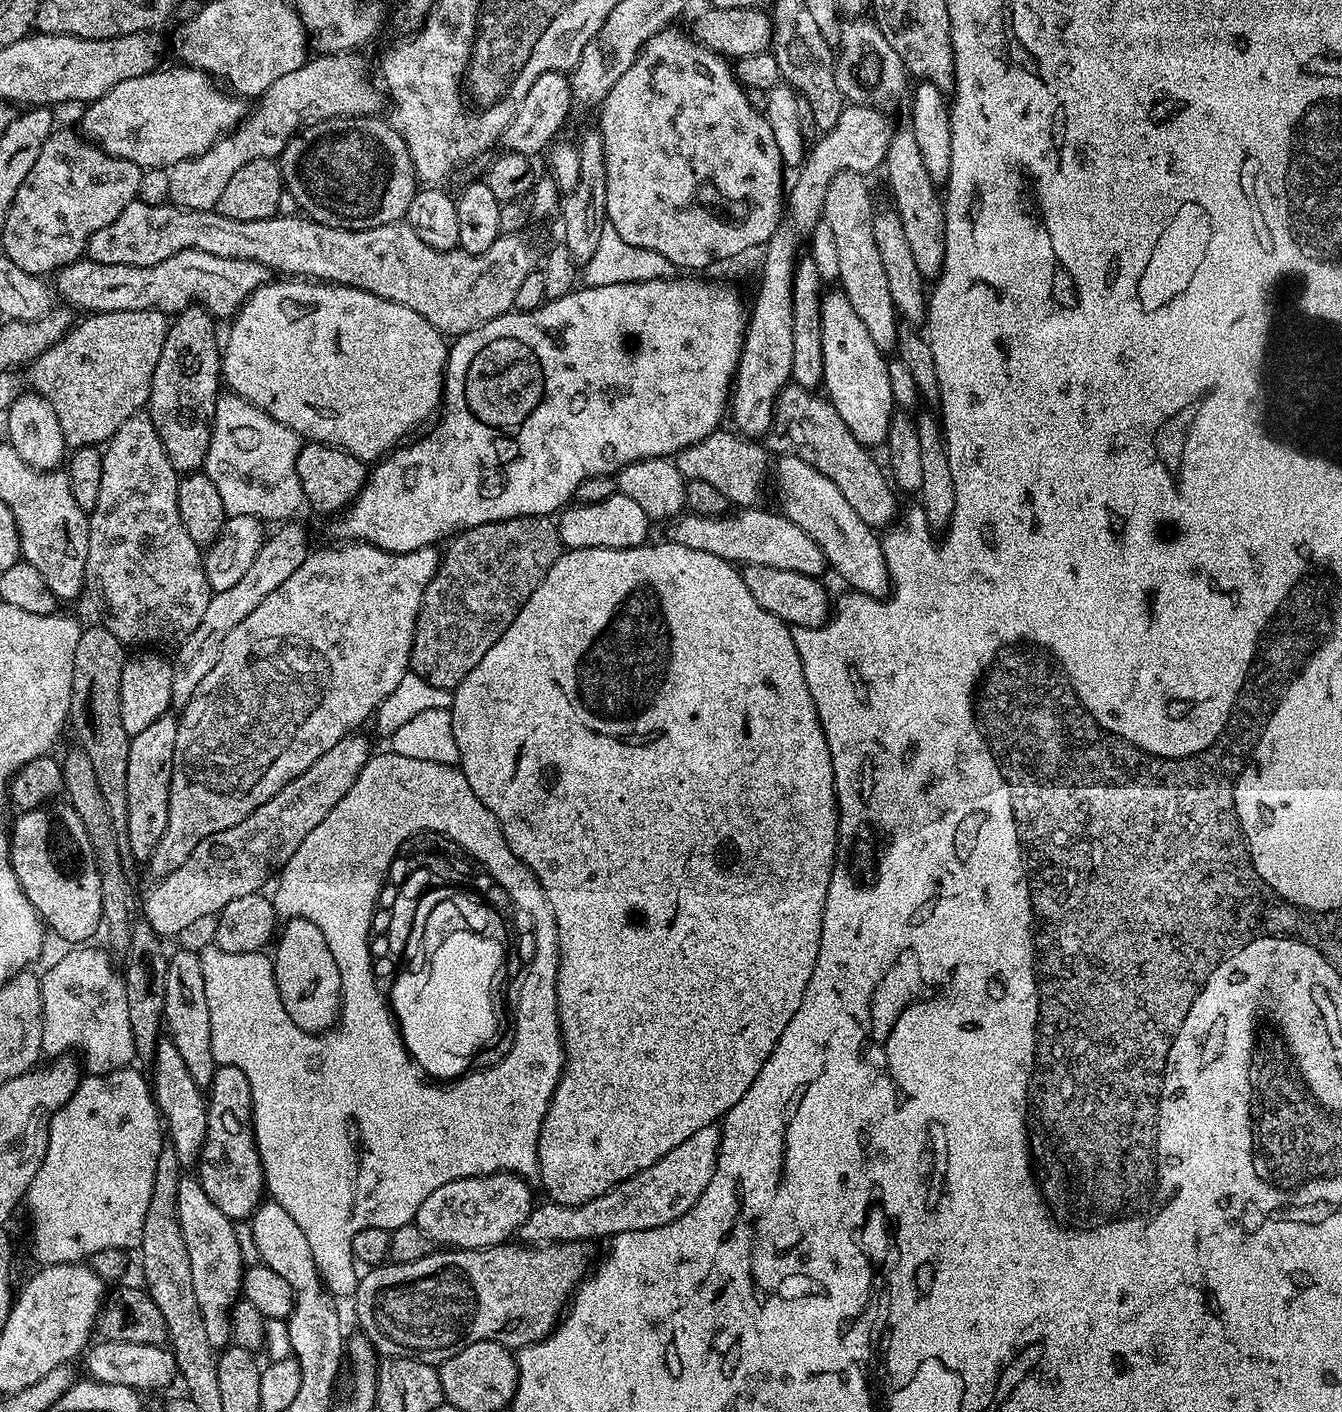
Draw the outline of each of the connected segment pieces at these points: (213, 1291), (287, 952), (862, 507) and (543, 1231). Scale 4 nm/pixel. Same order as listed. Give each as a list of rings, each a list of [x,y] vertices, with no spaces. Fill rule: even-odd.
[[[181,1179],[177,1198],[178,1222],[181,1223],[182,1238],[190,1258],[191,1277],[195,1297],[201,1307],[205,1320],[206,1338],[213,1349],[223,1350],[232,1340],[232,1322],[230,1313],[237,1300],[242,1296],[242,1277],[246,1267],[245,1254],[236,1237],[236,1224],[206,1198],[199,1179]]]
[[[303,918],[287,922],[279,933],[274,955],[274,975],[282,1006],[286,1006],[286,1014],[290,1014],[294,1026],[303,1032],[326,1032],[340,1018],[342,978],[338,974],[338,962],[334,962],[334,954],[330,954],[330,946],[326,946],[326,938],[322,938],[322,930],[314,922]]]
[[[789,383],[788,387],[776,395],[776,409],[772,415],[772,424],[766,433],[766,447],[769,453],[780,456],[797,456],[802,462],[806,462],[814,470],[818,470],[818,474],[824,474],[826,478],[830,478],[830,482],[834,482],[834,486],[838,486],[838,490],[842,490],[846,502],[850,502],[851,508],[858,513],[858,518],[862,518],[862,522],[869,524],[873,530],[887,529],[897,519],[897,489],[886,475],[881,461],[879,464],[868,453],[871,451],[865,445],[860,444],[858,438],[854,438],[854,434],[850,434],[850,426],[846,426],[846,422],[842,422],[842,417],[838,414],[838,410],[834,410],[832,403],[823,395],[816,395],[820,394],[800,388],[794,383]]]
[[[719,1123],[690,1134],[682,1146],[674,1146],[654,1166],[634,1174],[629,1180],[623,1180],[616,1188],[606,1194],[584,1202],[578,1206],[566,1206],[551,1202],[537,1203],[530,1218],[520,1227],[519,1239],[529,1246],[542,1244],[565,1244],[566,1242],[597,1242],[605,1236],[611,1238],[623,1232],[641,1232],[666,1226],[675,1220],[681,1220],[685,1214],[702,1198],[714,1170],[720,1153]]]

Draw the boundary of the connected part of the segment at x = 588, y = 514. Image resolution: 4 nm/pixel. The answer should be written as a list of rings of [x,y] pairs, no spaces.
[[[619,494],[606,497],[604,501],[593,504],[573,503],[565,507],[558,516],[558,527],[560,530],[560,543],[565,549],[573,548],[639,548],[641,544],[649,539],[648,527],[650,521],[646,510],[634,502],[634,498],[626,498]]]

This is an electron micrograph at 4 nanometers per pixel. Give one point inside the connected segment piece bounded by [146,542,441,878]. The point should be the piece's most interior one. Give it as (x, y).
(309, 666)

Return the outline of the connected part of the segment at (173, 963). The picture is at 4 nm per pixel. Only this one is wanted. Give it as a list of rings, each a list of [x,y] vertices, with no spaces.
[[[199,951],[176,952],[167,957],[163,1027],[167,1039],[178,1046],[178,1054],[182,1054],[186,1070],[190,1070],[190,1078],[194,1078],[197,1086],[211,1085],[218,1065],[210,1046],[210,1006],[206,1003],[206,982],[202,978]]]

